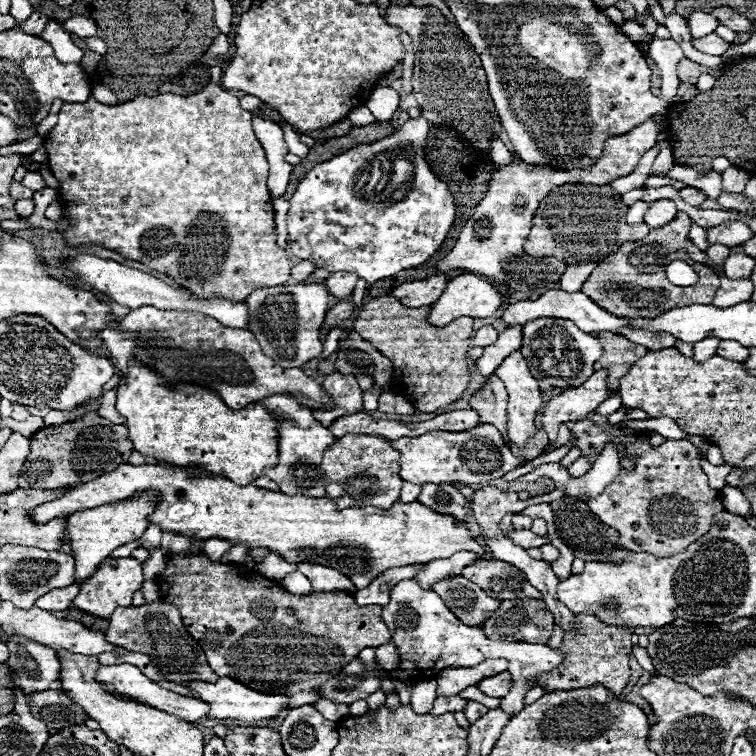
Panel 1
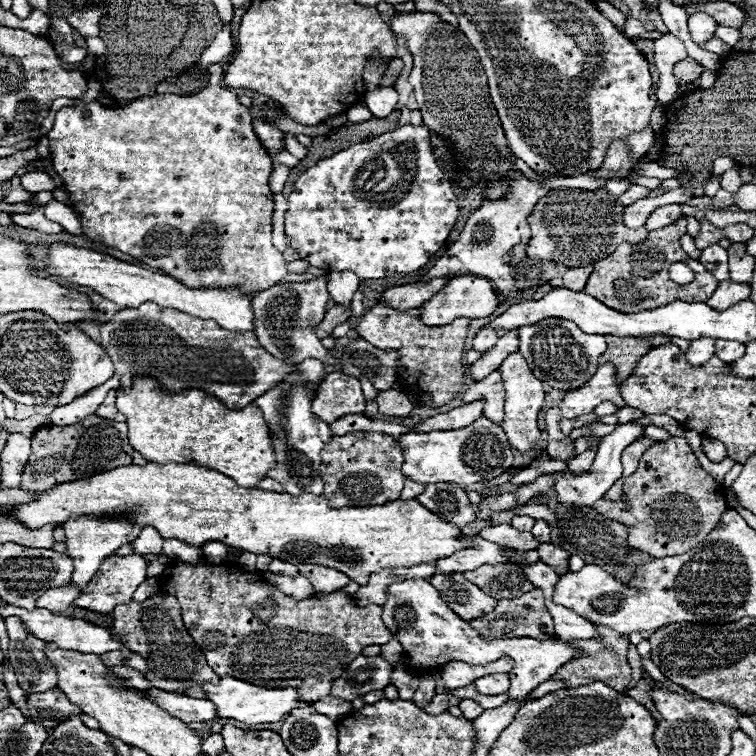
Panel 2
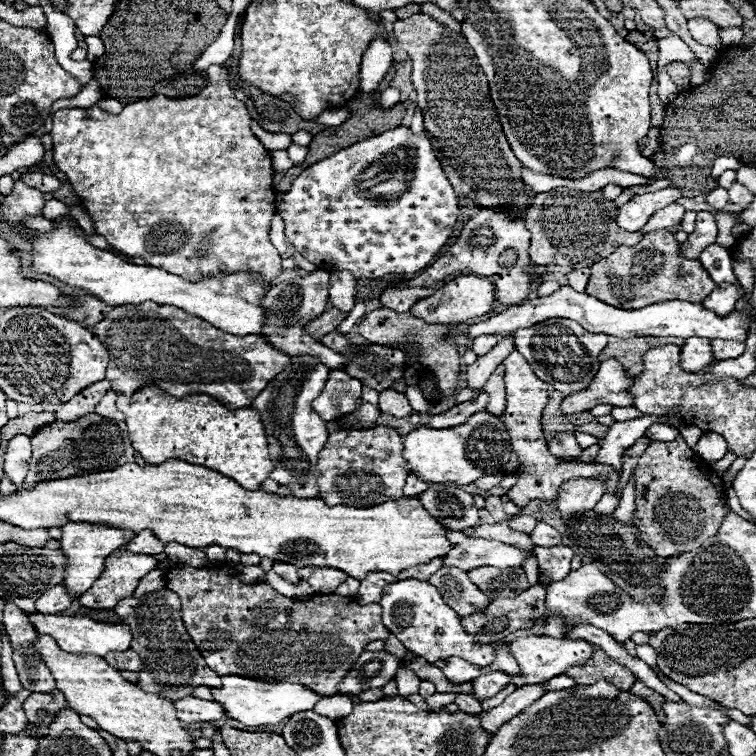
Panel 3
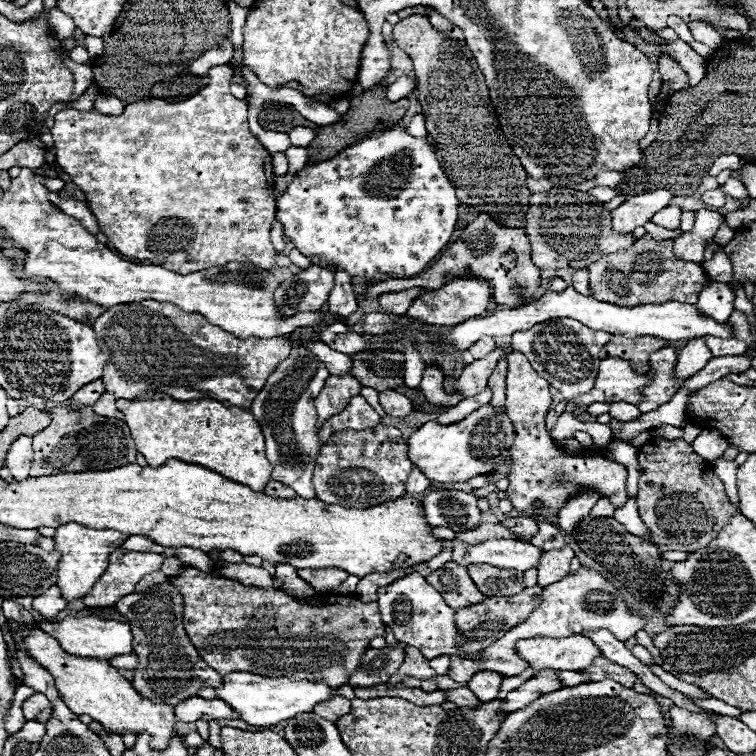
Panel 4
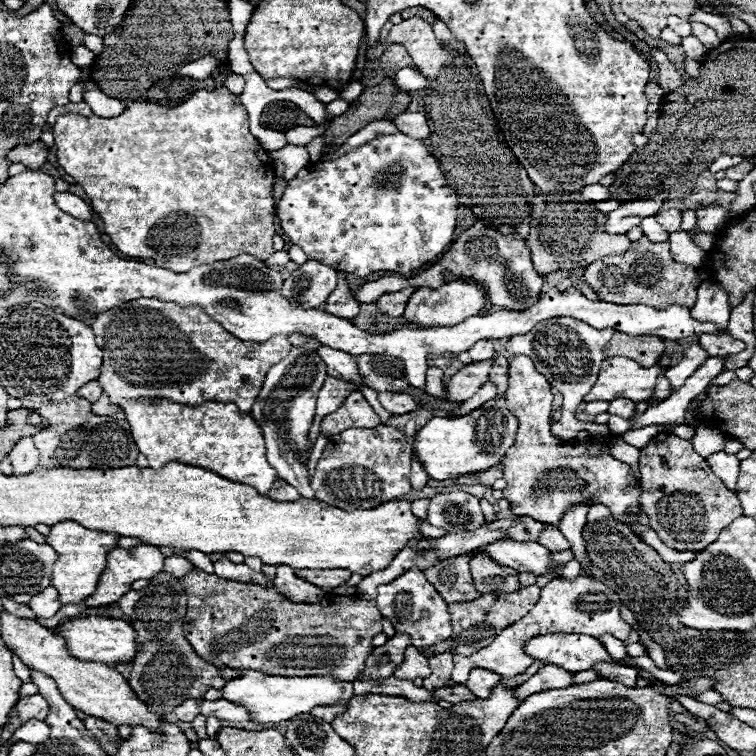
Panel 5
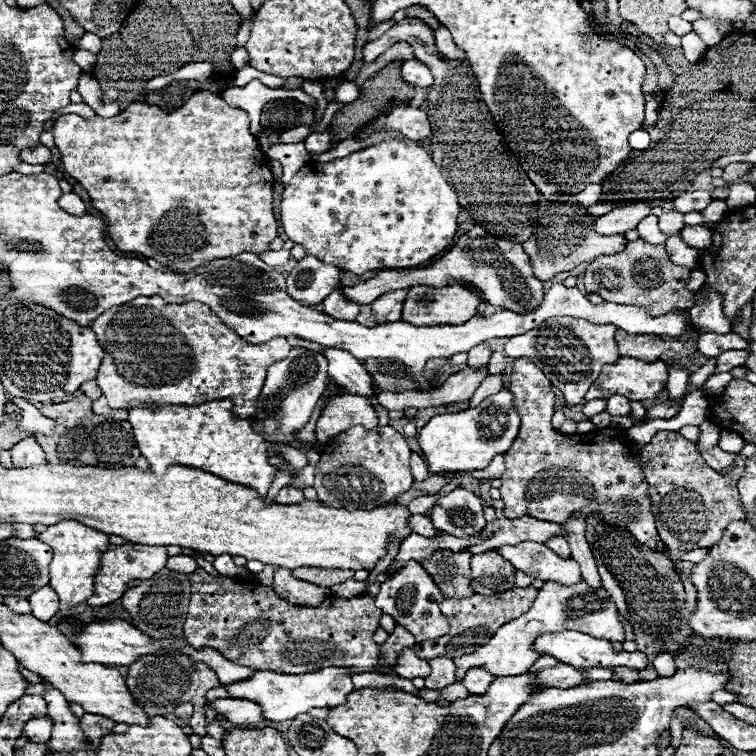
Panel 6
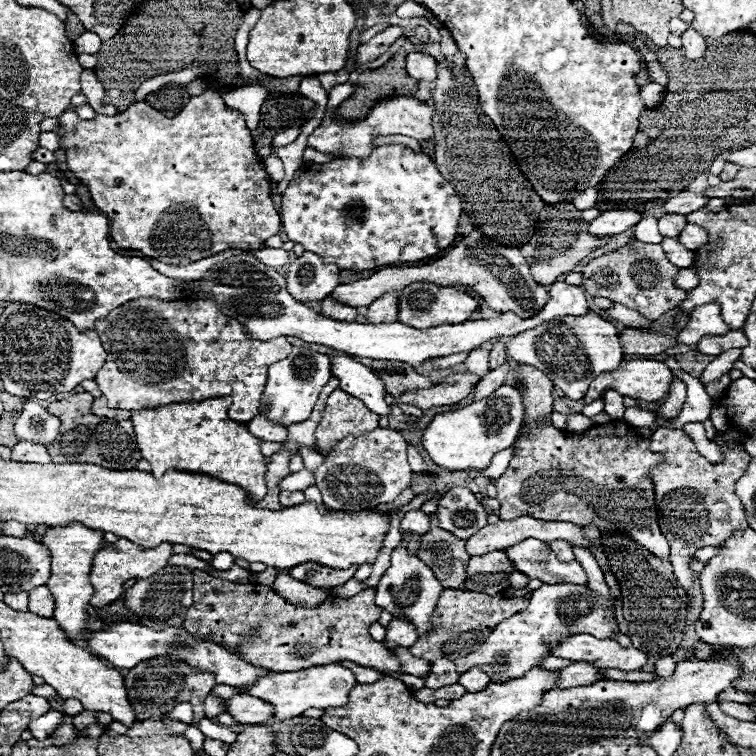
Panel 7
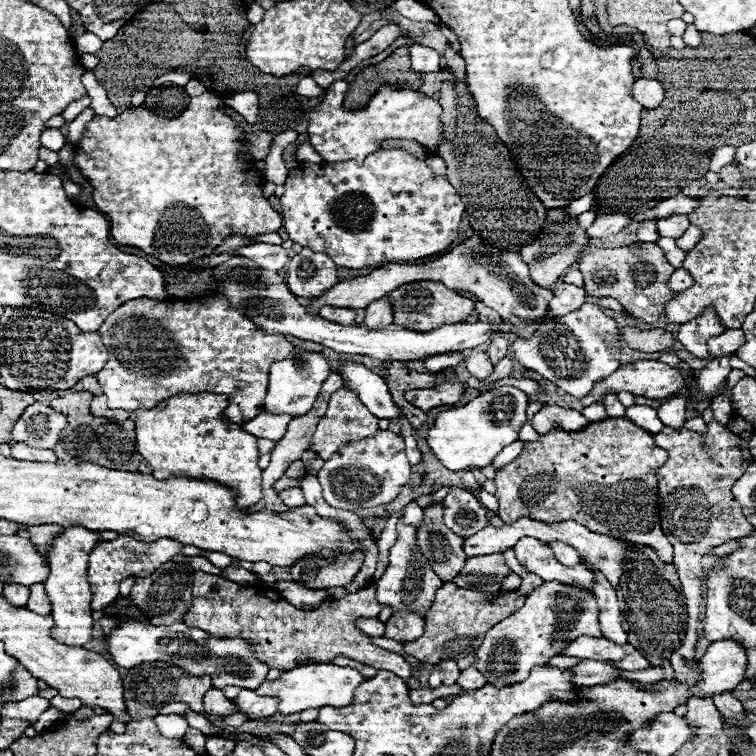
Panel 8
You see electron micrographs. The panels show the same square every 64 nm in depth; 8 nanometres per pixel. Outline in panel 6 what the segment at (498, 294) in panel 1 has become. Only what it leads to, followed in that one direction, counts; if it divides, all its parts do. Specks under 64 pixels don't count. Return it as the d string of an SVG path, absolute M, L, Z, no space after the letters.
M452 284L444 288L430 288L430 286L414 286L408 290L408 296L404 300L404 310L402 310L402 320L410 322L414 326L438 326L438 324L464 324L464 320L470 320L478 304L482 302L480 294L474 292L472 288Z

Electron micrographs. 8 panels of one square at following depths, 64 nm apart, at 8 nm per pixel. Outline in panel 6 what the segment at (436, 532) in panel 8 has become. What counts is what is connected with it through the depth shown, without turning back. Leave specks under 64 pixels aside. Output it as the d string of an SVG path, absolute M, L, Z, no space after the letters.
M436 552L430 560L424 560L422 566L440 588L444 596L474 596L470 588L470 552Z

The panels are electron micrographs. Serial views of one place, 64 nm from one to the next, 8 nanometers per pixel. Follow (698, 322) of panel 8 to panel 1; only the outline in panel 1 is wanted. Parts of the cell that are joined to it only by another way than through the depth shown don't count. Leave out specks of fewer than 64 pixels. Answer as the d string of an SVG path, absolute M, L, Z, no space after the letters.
M720 276L720 288L714 296L714 306L718 308L730 308L736 306L740 302L748 302L752 298L752 282L750 278L742 278L742 280L730 280L726 276Z

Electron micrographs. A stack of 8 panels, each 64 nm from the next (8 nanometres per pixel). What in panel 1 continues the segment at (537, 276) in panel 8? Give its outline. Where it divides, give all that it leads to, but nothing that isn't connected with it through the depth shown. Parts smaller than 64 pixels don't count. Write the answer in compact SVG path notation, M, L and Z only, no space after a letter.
M564 184L558 186L548 198L542 200L540 208L534 214L534 224L532 230L524 242L524 252L532 256L554 256L564 260L568 266L578 266L578 264L588 264L588 262L600 262L612 252L620 248L622 242L626 240L640 240L648 234L646 224L628 224L624 220L628 206L622 202L622 194L612 190L610 186L596 186L596 184Z

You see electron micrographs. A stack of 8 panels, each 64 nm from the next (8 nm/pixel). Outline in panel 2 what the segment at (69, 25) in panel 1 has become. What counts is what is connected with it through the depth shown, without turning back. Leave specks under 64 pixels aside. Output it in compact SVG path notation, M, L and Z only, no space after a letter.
M100 6L84 8L84 10L78 10L78 12L70 14L70 16L66 18L66 22L68 22L78 34L82 34L84 38L88 38L88 36L98 36L102 12L104 12L104 10L102 10Z

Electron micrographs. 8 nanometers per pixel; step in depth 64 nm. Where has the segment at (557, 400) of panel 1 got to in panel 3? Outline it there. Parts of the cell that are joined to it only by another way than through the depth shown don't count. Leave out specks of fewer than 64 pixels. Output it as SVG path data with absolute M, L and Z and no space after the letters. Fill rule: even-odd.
M606 360L600 364L598 374L584 392L576 392L564 398L564 402L560 404L560 412L568 416L568 414L588 412L598 404L628 406L632 404L632 396L628 396L630 384L632 378L624 374L622 364L616 360ZM556 432L550 442L550 452L562 460L574 460L582 454L582 448L570 432Z

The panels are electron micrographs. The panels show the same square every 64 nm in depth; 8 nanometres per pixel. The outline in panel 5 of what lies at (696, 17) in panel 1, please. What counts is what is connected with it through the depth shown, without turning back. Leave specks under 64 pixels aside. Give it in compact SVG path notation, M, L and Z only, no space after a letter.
M692 22L692 34L694 34L708 50L718 46L718 36L716 36L716 32L714 32L710 26L706 26L706 24Z

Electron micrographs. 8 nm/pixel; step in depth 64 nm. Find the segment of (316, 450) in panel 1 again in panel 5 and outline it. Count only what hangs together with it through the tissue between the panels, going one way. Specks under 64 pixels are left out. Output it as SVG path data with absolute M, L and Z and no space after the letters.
M294 346L292 352L280 360L278 364L274 364L268 374L266 374L266 380L264 380L264 386L252 406L252 416L254 420L260 424L262 432L264 432L264 438L266 438L266 458L268 462L276 468L276 476L286 480L290 486L294 486L302 498L314 498L314 490L310 488L310 478L308 478L308 470L306 470L306 462L302 462L302 454L310 448L310 438L308 438L308 432L310 432L310 426L314 422L314 408L316 408L316 396L318 396L318 390L322 388L324 384L324 378L326 378L326 364L320 360L320 356L316 356L314 350L306 350L302 346Z

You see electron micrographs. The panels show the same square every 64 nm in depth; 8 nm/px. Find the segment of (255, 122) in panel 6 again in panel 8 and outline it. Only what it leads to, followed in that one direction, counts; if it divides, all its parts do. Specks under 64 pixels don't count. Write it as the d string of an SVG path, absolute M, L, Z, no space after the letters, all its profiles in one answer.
M252 90L236 92L232 98L226 98L224 104L234 108L240 116L244 116L248 124L254 124L258 118L258 94Z

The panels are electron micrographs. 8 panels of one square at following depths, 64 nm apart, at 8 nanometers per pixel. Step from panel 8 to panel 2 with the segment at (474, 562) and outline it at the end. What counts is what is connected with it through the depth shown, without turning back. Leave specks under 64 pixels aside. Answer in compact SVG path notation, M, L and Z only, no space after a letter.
M484 564L476 570L464 572L466 580L476 584L480 590L484 590L488 596L502 600L502 598L516 598L524 596L524 592L530 592L534 586L526 580L524 572L516 564Z

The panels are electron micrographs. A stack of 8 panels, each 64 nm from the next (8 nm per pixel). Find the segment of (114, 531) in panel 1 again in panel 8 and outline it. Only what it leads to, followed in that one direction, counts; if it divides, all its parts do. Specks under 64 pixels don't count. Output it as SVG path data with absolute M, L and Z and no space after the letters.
M70 526L64 528L56 540L52 540L48 558L50 558L50 576L44 582L46 594L50 596L52 602L52 618L56 622L56 628L52 630L52 638L58 642L70 644L70 646L84 646L92 640L92 610L90 610L90 600L92 600L92 590L86 578L88 570L88 556L92 548L100 542L98 532L92 532L84 526Z

